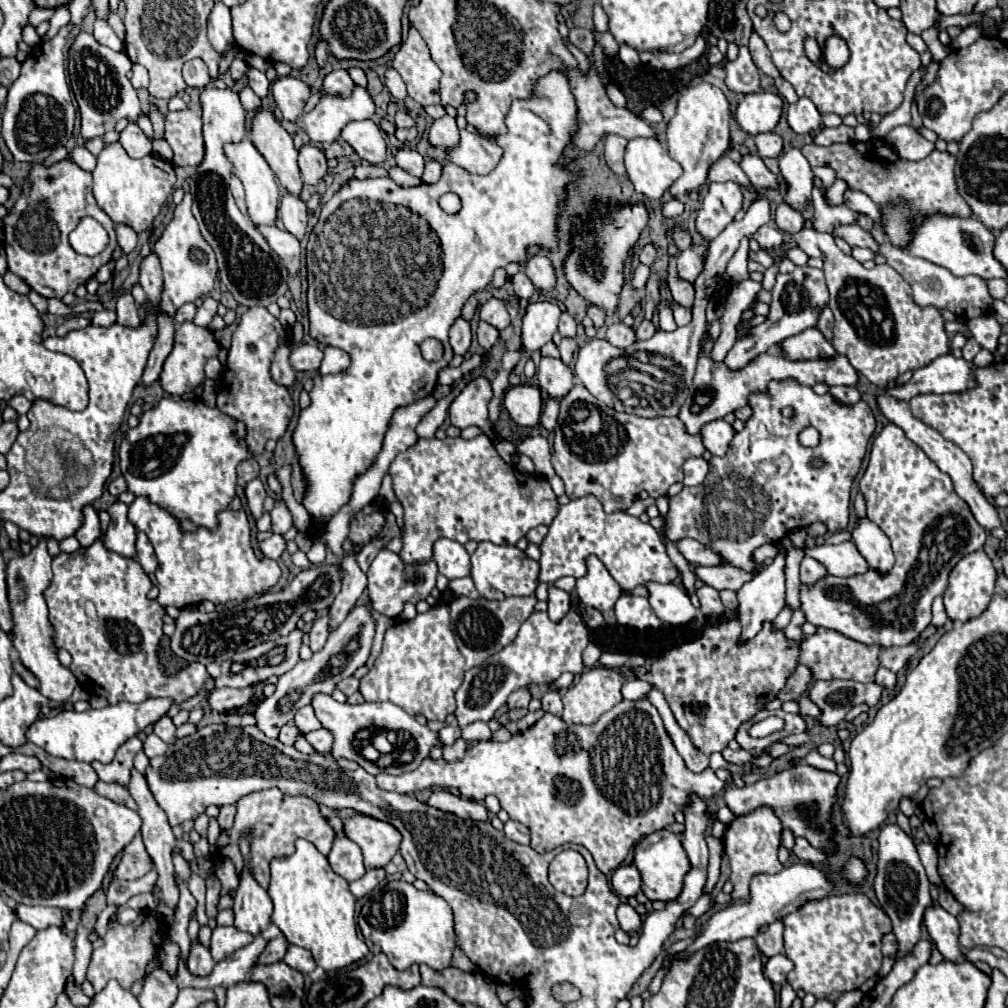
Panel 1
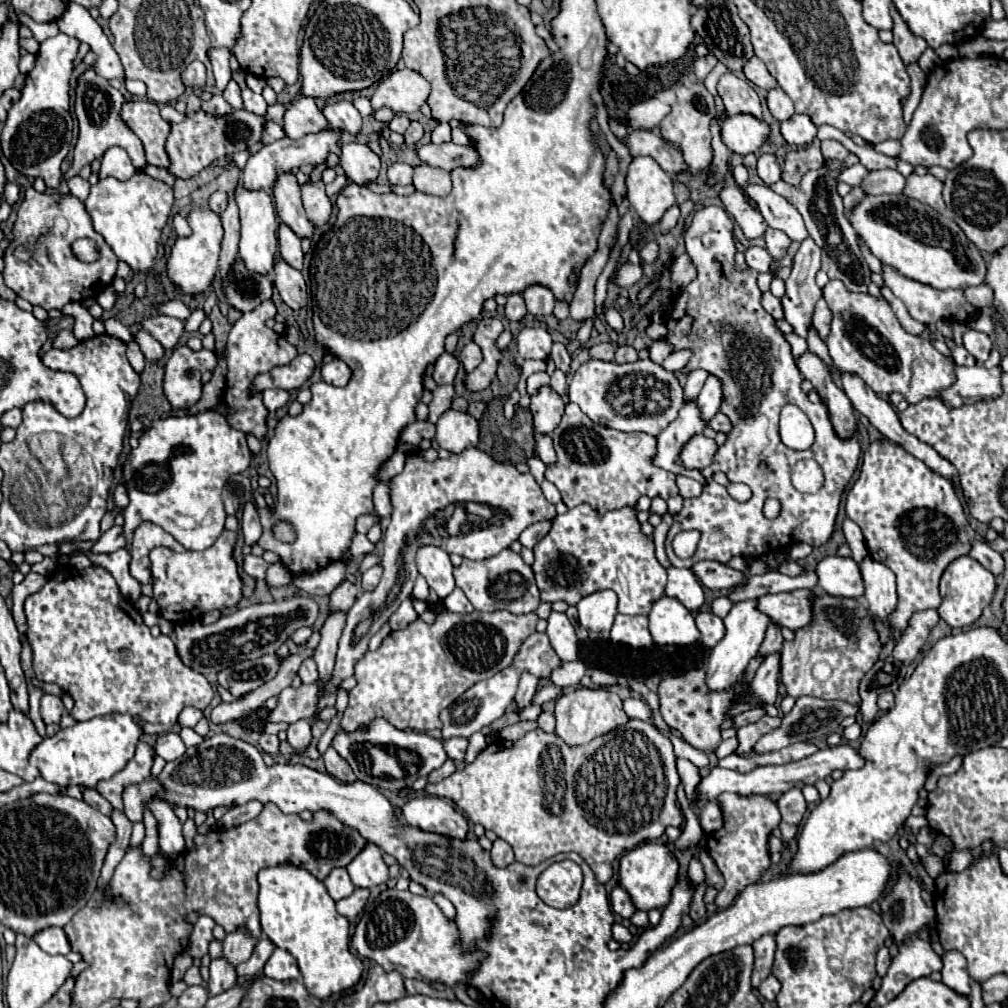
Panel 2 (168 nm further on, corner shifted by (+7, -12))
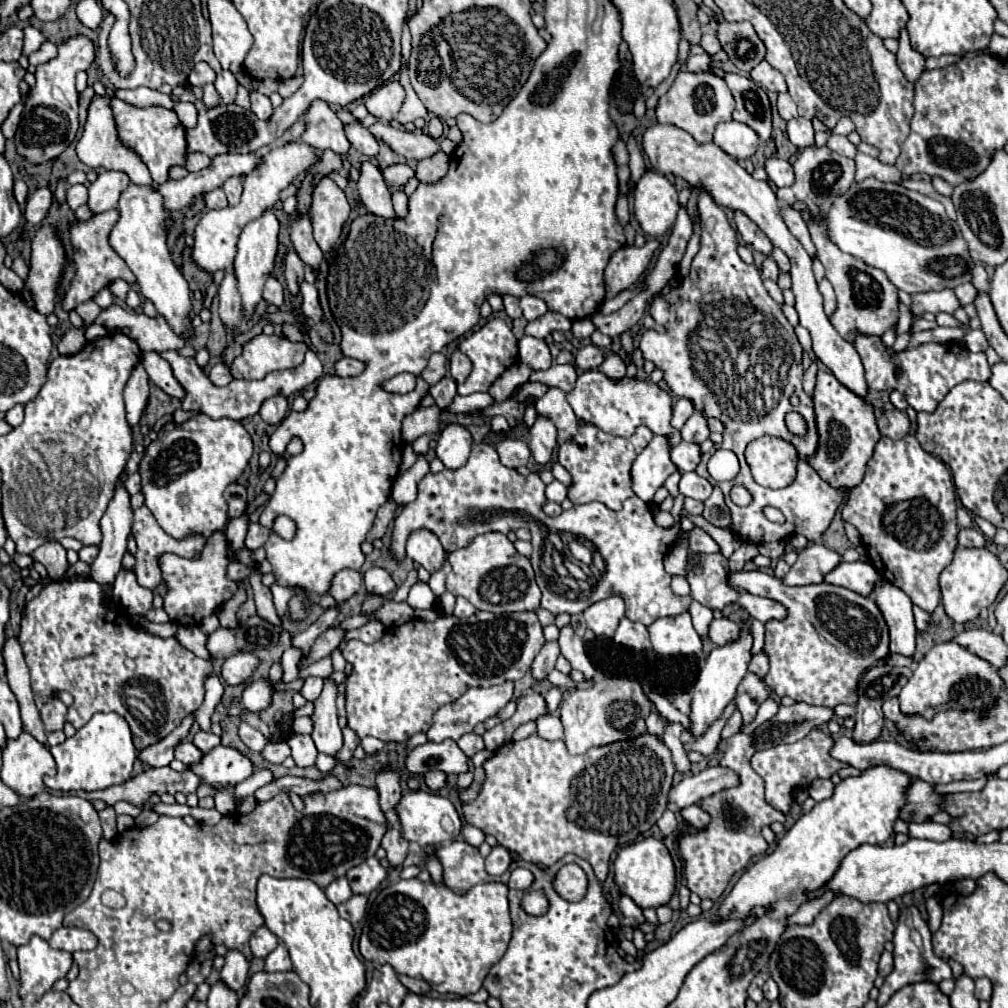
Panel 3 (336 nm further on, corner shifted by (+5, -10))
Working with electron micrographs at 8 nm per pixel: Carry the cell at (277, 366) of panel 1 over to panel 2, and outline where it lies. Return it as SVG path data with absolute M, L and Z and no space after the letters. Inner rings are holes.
M265 389L263 391L263 403L271 413L281 409L287 403L287 399L289 399L289 393L285 389Z

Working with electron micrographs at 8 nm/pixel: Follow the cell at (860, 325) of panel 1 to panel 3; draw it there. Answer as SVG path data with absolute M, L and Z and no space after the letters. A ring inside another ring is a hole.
M857 337L855 349L865 367L865 381L875 391L899 391L915 411L933 413L943 397L961 381L989 381L991 365L985 353L971 353L963 343L925 343L911 351L893 353L881 345L879 337Z

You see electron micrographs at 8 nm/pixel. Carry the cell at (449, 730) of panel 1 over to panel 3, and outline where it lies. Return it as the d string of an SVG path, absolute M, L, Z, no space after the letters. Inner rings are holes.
M475 733L463 735L463 737L457 741L457 745L463 749L463 753L467 753L467 757L473 757L477 751L485 749L483 737L481 737L481 735L475 735Z

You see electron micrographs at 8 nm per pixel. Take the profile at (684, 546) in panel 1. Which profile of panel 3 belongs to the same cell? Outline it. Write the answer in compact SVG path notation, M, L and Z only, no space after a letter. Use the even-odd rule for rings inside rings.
M739 571L733 573L729 581L753 595L769 597L787 609L783 621L765 623L763 653L771 665L765 677L769 689L779 697L789 695L809 705L855 705L859 677L889 655L889 629L871 597L829 583L789 587L775 575L761 571Z

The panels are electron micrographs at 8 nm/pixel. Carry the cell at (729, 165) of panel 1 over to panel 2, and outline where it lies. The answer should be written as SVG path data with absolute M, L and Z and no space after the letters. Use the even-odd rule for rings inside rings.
M735 183L725 185L719 191L719 199L723 201L723 207L727 213L737 221L737 225L743 229L747 239L755 239L767 231L767 223L757 207L753 207L747 197L741 193L741 189Z

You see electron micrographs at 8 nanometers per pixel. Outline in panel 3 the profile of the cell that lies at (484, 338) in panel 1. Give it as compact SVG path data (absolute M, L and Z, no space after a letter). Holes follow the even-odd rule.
M455 351L449 359L449 371L451 371L451 377L457 381L457 383L463 383L467 379L467 375L471 373L471 361L467 361L467 357L463 357L463 353Z

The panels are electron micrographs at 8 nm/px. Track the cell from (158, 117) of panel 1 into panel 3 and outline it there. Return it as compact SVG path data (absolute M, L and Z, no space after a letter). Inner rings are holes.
M113 97L109 105L115 117L119 141L125 147L129 147L135 155L139 155L139 159L147 165L155 183L165 183L169 179L169 169L173 165L185 165L185 157L187 157L185 127L177 119L177 113L173 109L165 109L165 107L139 109L117 97Z

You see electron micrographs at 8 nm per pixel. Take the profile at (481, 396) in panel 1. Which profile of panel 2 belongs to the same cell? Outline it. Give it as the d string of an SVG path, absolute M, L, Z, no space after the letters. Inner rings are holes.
M445 411L437 421L437 435L439 447L449 449L453 453L461 453L465 447L479 445L479 423L467 411Z

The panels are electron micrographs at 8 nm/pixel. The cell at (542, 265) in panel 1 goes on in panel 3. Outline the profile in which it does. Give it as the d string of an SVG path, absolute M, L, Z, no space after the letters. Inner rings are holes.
M525 295L519 299L521 301L521 309L523 309L523 317L527 321L535 321L537 317L545 315L547 313L547 305L543 299L539 297L533 297L533 295Z

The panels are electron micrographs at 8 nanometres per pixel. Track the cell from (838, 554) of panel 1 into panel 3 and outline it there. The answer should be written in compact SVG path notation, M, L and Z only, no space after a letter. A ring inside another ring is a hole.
M839 563L827 577L825 581L831 585L839 585L845 589L851 589L863 597L869 597L875 589L875 583L879 581L879 571L871 563Z

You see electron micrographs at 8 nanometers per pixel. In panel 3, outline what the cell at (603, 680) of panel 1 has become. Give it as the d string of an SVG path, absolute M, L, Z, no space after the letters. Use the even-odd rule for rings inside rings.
M605 677L591 689L575 689L561 701L561 721L565 727L565 745L571 755L583 755L591 747L611 745L615 741L635 739L647 733L645 719L649 717L653 705L645 697L637 681L623 677Z

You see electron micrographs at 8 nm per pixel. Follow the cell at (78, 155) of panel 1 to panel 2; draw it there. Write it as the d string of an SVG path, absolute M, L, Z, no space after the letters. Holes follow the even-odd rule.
M75 175L75 177L67 179L67 185L69 185L69 191L71 191L71 195L79 197L81 201L85 201L85 199L87 199L87 195L89 195L89 187L91 187L87 179L83 179L81 175Z

